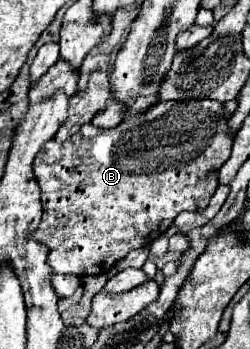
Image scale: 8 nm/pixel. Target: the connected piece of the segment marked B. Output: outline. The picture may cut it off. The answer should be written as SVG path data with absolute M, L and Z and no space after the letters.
M193 99L193 101L165 101L165 103L157 103L151 109L131 115L127 119L123 119L115 129L101 129L95 127L93 123L85 123L81 125L81 129L69 137L63 143L57 141L49 141L41 147L41 151L35 157L33 163L33 171L35 171L35 179L41 187L41 203L43 203L43 215L41 215L41 223L39 227L31 233L31 237L37 243L43 243L49 249L47 255L47 263L55 273L71 273L71 275L97 275L97 273L107 273L113 263L117 263L119 259L123 259L131 249L139 249L139 247L147 247L157 235L165 233L171 223L173 217L181 211L201 211L209 205L211 195L215 193L217 185L219 185L219 169L221 165L229 159L231 155L231 147L233 147L233 135L229 131L227 125L227 115L225 115L225 107L221 101L213 101L213 99Z

